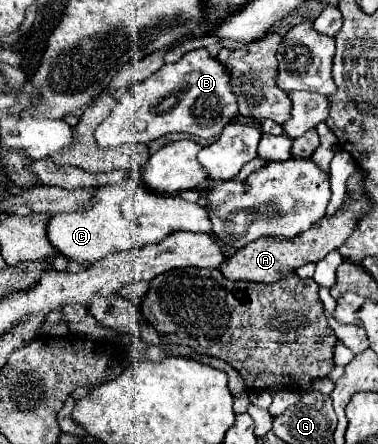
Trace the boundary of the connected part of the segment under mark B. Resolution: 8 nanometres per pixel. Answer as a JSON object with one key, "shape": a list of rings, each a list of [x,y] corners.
{"shape":[[[206,48],[186,52],[178,62],[164,64],[148,80],[132,84],[112,114],[96,128],[96,142],[104,148],[125,148],[122,144],[146,144],[170,132],[186,132],[202,138],[218,136],[222,126],[238,114],[236,96],[228,80],[228,70]]]}

